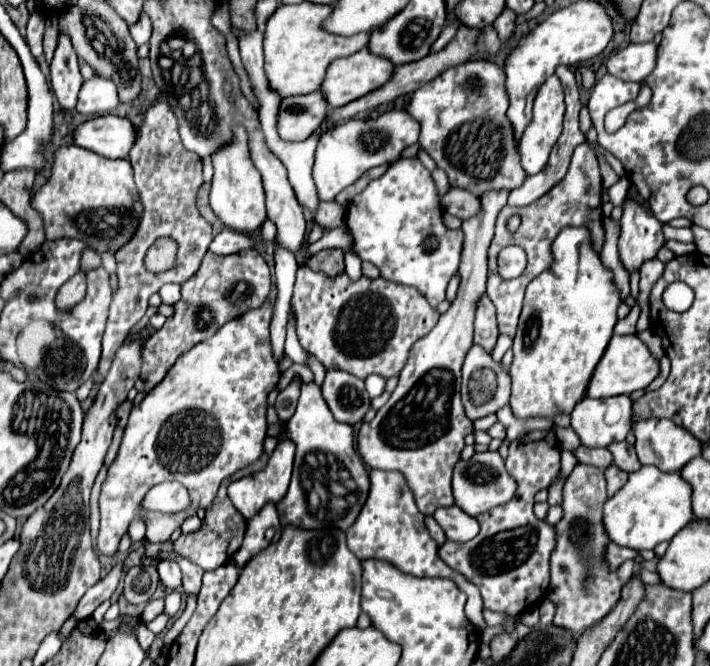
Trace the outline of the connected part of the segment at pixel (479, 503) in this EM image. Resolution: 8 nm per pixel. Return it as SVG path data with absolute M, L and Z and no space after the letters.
M485 451L485 453L475 453L467 461L459 461L453 473L453 495L457 507L461 507L467 515L477 517L479 513L485 513L493 507L505 505L507 501L513 499L517 489L515 479L507 473L505 461L497 451Z

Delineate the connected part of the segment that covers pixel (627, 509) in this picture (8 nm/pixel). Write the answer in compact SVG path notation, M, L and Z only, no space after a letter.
M643 465L639 471L629 473L627 483L605 501L601 523L611 543L643 551L655 549L661 541L669 541L691 519L691 487L681 479L681 475L663 473L653 465Z

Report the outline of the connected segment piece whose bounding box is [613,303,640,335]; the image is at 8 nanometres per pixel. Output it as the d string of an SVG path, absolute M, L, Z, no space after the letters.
M637 303L634 304L629 315L617 321L614 327L614 334L616 335L626 335L636 333L636 323L640 315L640 307Z

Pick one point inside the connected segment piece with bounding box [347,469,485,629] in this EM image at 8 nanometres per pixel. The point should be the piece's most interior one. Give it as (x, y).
(390, 527)

